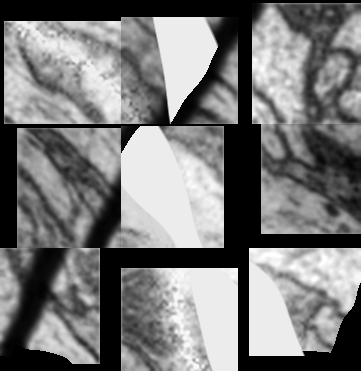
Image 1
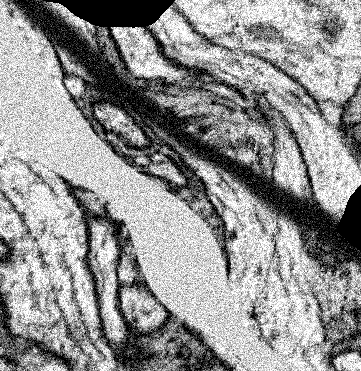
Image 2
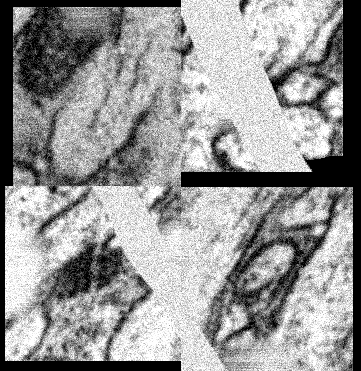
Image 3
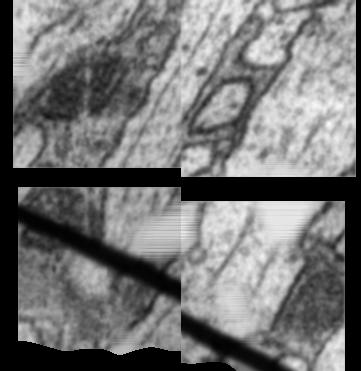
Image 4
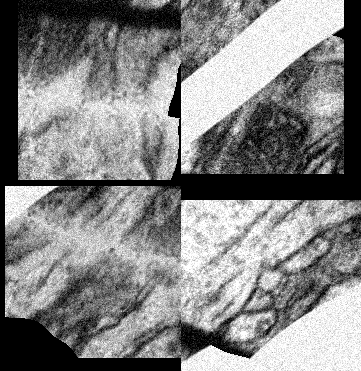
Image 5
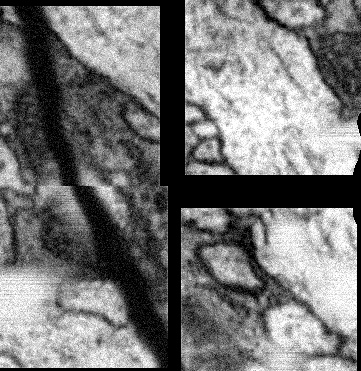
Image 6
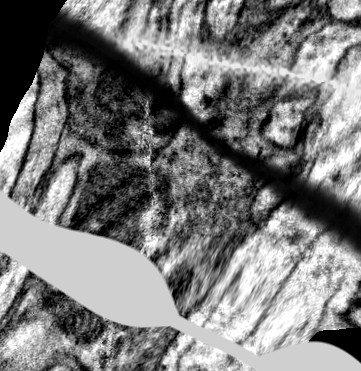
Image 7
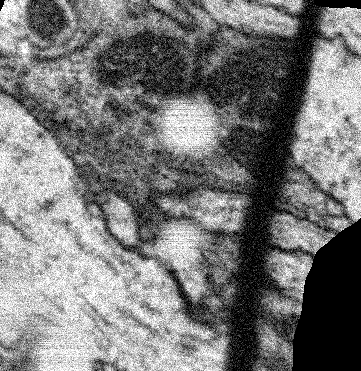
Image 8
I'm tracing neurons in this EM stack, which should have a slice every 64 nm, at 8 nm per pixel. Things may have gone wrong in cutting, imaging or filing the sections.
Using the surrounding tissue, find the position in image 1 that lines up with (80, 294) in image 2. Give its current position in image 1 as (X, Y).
(264, 81)

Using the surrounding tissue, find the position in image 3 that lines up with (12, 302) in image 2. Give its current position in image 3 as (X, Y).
(319, 30)

